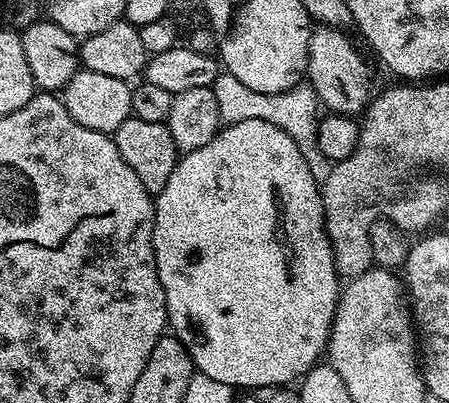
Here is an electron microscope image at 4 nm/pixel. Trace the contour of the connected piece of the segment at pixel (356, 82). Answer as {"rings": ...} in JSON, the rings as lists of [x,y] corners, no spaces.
{"rings":[[[315,24],[308,39],[308,63],[305,80],[316,91],[319,102],[330,113],[361,115],[370,104],[370,69],[362,53],[350,42],[349,32],[331,25]]]}

